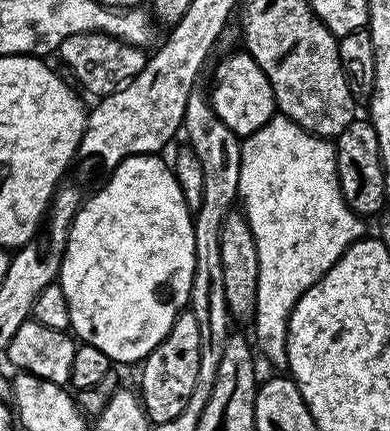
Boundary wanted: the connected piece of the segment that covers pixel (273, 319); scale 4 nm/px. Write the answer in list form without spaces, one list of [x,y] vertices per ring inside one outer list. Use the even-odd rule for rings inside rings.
[[[277,113],[261,129],[257,129],[257,133],[246,136],[242,144],[239,199],[241,210],[249,221],[249,229],[253,229],[253,241],[257,241],[259,262],[253,343],[262,358],[264,355],[273,366],[283,369],[287,366],[289,317],[297,301],[325,272],[333,269],[335,262],[358,239],[364,238],[364,220],[355,215],[343,200],[335,164],[335,145],[330,138],[314,135],[286,115]]]

